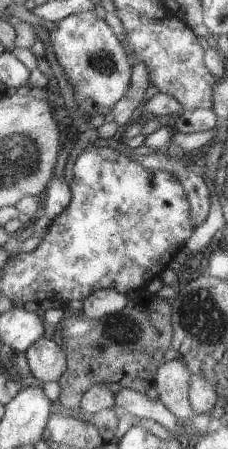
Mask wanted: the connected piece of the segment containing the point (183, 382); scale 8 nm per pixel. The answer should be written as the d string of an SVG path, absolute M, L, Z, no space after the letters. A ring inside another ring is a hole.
M176 359L158 368L153 383L158 390L160 401L183 422L190 421L194 416L189 400L191 376L192 373L182 361Z

